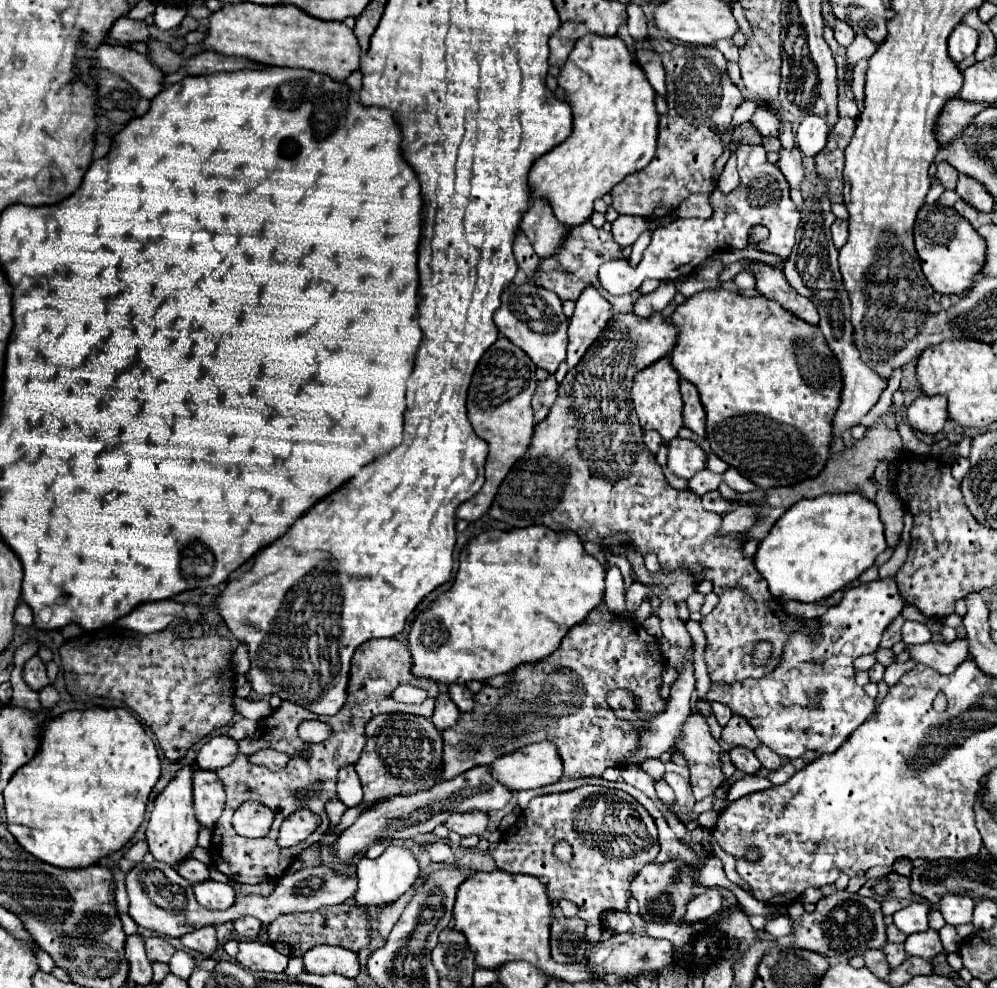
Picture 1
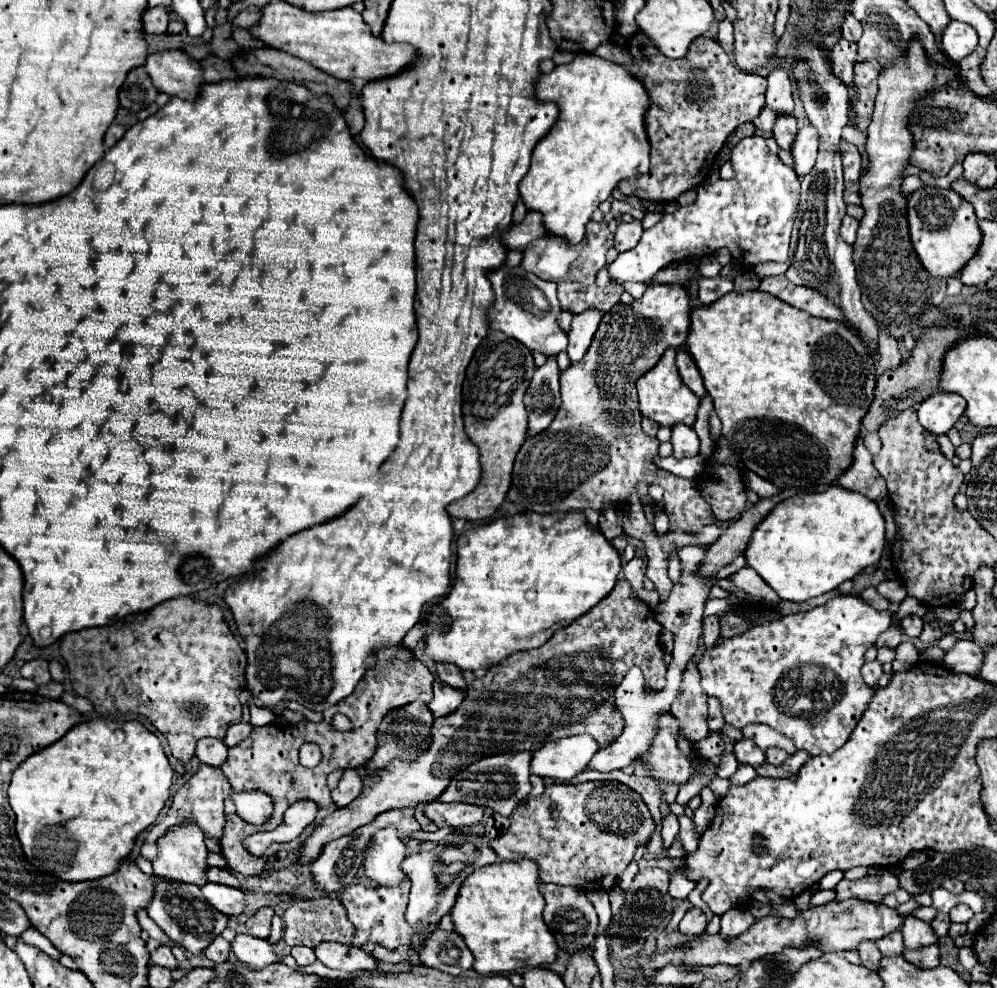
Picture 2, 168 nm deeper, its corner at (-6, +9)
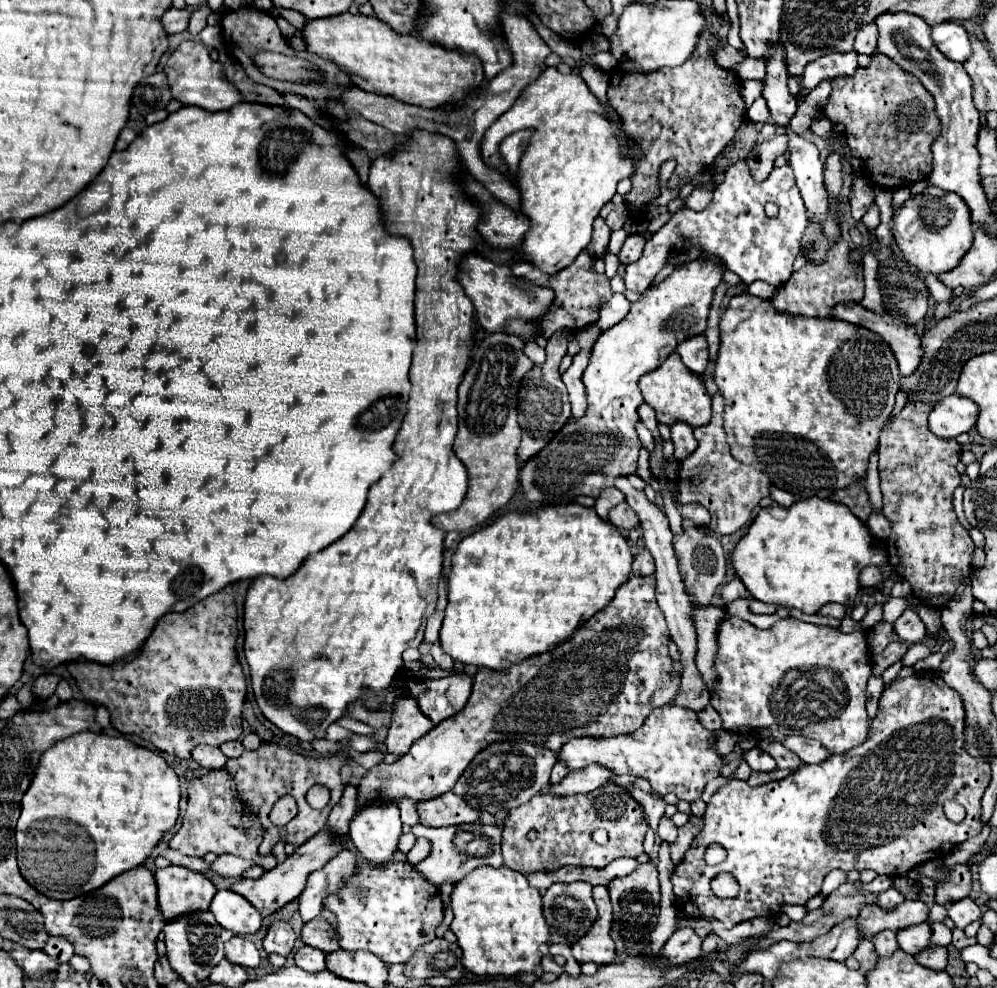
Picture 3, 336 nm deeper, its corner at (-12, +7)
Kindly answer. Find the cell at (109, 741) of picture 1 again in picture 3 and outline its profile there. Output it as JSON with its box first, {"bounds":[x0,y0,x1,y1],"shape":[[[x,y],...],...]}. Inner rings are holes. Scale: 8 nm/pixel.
{"bounds":[16,732,178,900],"shape":[[[78,732],[44,752],[22,798],[22,814],[16,824],[20,872],[36,890],[56,900],[92,892],[114,876],[140,866],[150,856],[162,834],[176,824],[178,802],[178,776],[160,752],[136,746],[124,736]]]}

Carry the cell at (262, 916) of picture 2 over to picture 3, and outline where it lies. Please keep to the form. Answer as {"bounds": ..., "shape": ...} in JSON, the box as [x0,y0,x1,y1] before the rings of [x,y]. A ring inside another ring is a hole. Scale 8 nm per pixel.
{"bounds":[264,922,296,956],"shape":[[[274,922],[266,932],[264,950],[266,954],[288,956],[294,948],[294,940],[296,940],[296,934],[288,922]]]}

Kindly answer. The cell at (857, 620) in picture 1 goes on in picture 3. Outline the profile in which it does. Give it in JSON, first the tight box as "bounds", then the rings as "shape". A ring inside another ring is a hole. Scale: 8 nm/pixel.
{"bounds":[710,618,872,754],"shape":[[[726,618],[718,632],[718,654],[714,660],[718,680],[710,704],[722,716],[724,728],[758,738],[782,740],[788,734],[800,734],[818,740],[828,752],[844,754],[860,746],[870,728],[866,712],[866,682],[872,674],[866,632],[844,634],[838,626],[816,626],[796,618],[778,620],[774,626],[760,630],[742,618]]]}

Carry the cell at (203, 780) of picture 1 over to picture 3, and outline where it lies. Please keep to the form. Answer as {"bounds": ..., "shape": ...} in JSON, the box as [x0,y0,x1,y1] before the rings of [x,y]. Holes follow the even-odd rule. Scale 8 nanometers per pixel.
{"bounds":[170,770,276,870],"shape":[[[210,770],[202,778],[196,778],[188,784],[188,806],[184,814],[182,826],[170,838],[170,848],[178,850],[186,856],[202,858],[206,852],[216,854],[236,854],[248,860],[256,860],[256,864],[272,870],[276,866],[274,856],[262,858],[258,854],[258,846],[262,842],[262,826],[256,818],[252,818],[238,800],[234,778],[226,770]]]}

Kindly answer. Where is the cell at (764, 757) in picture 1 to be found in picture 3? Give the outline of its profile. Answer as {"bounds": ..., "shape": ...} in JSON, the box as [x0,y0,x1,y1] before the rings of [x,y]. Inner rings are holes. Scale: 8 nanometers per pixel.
{"bounds":[758,738,804,770],"shape":[[[768,738],[768,740],[762,740],[758,746],[776,760],[776,766],[778,766],[778,768],[798,770],[800,766],[804,766],[804,762],[802,762],[794,752],[790,752],[788,748],[784,748],[778,740],[770,740],[770,738]]]}

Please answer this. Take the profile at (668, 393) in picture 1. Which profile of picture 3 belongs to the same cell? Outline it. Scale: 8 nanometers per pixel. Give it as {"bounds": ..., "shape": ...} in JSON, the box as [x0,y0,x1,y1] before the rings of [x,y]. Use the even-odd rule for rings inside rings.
{"bounds":[640,352,710,428],"shape":[[[676,352],[668,356],[668,360],[660,368],[656,368],[656,372],[640,378],[640,390],[644,394],[644,402],[656,410],[656,418],[662,424],[672,426],[676,422],[686,422],[696,428],[704,426],[710,420],[710,394],[706,392],[700,378],[682,364]]]}

